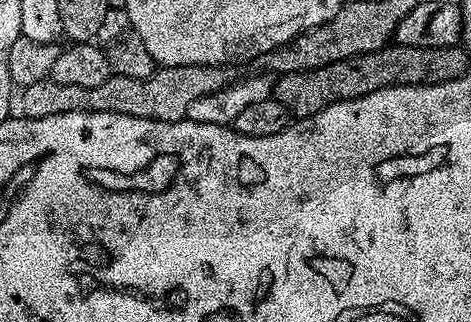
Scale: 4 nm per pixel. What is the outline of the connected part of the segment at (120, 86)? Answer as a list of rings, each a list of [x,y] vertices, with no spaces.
[[[226,64],[224,66],[163,66],[158,68],[154,74],[147,76],[146,78],[132,78],[131,76],[123,76],[122,74],[113,74],[107,80],[103,80],[103,84],[98,84],[96,88],[82,88],[76,84],[59,84],[54,82],[52,77],[39,80],[35,84],[24,87],[19,94],[19,102],[21,98],[21,110],[20,113],[26,118],[42,118],[43,116],[59,116],[63,112],[115,112],[116,114],[122,114],[123,116],[135,116],[136,118],[142,118],[143,120],[159,120],[160,122],[180,122],[185,118],[187,108],[191,108],[191,103],[194,100],[199,100],[199,96],[211,96],[215,92],[219,92],[224,86],[232,86],[239,77],[238,67],[233,64]]]

